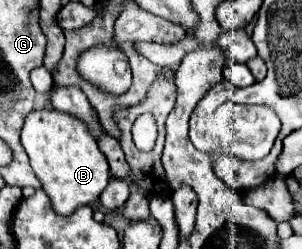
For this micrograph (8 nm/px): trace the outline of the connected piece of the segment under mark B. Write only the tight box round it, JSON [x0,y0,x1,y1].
[22,109,110,215]

